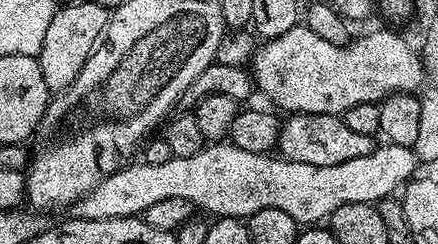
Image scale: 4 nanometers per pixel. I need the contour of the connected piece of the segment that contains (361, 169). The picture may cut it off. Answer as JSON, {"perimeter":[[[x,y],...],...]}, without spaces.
{"perimeter":[[[229,141],[211,142],[196,157],[174,157],[161,165],[137,162],[107,175],[94,190],[77,199],[72,205],[73,218],[128,219],[141,216],[159,201],[184,197],[195,208],[211,211],[214,217],[245,220],[260,209],[284,209],[299,225],[318,225],[329,220],[340,205],[377,204],[378,199],[388,198],[398,186],[399,190],[415,178],[414,170],[420,167],[413,147],[387,142],[375,146],[368,157],[340,161],[340,165],[304,165],[270,153],[257,155]]]}

